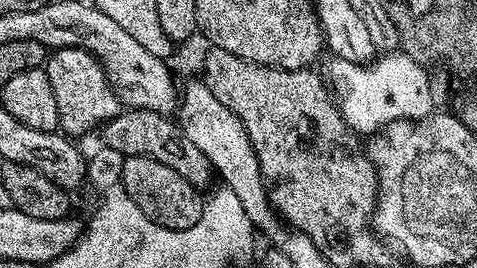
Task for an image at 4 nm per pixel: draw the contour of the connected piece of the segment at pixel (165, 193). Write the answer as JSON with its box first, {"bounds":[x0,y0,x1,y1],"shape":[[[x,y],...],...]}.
{"bounds":[120,154,204,230],"shape":[[[146,154],[124,158],[120,186],[125,197],[162,230],[192,228],[192,224],[196,224],[202,215],[204,198],[198,195],[201,193],[196,187],[168,164],[149,158]]]}

